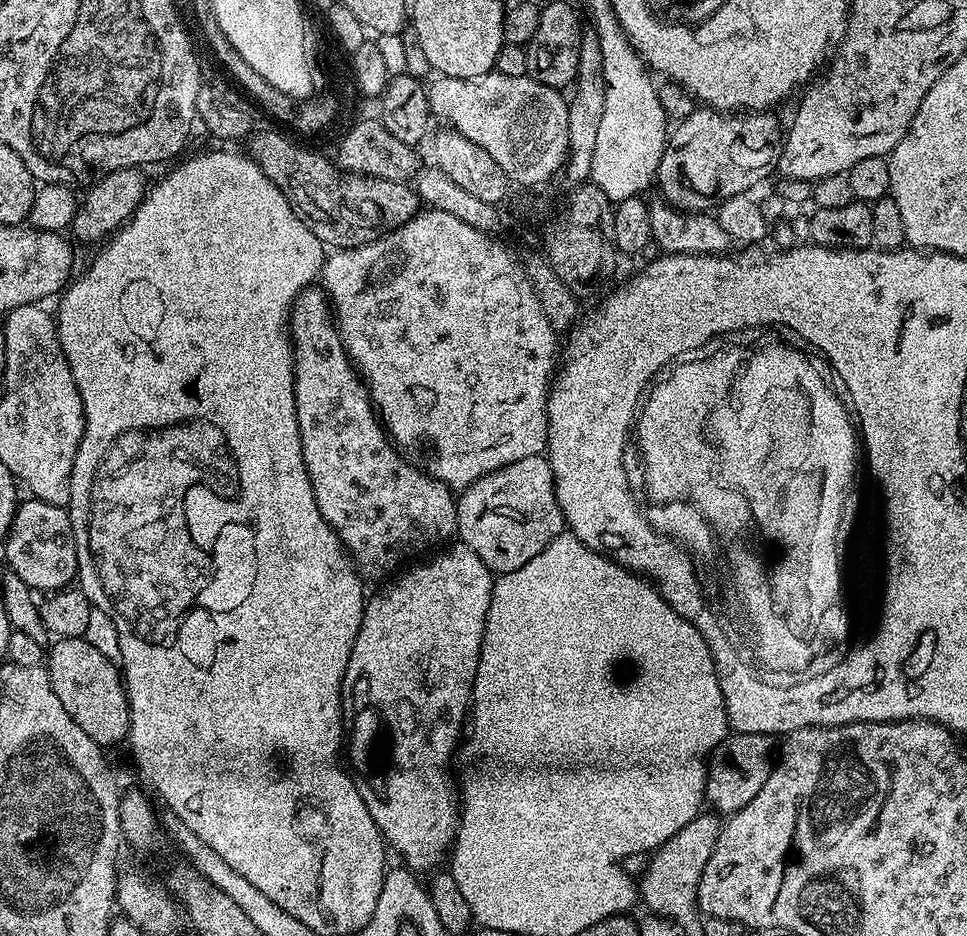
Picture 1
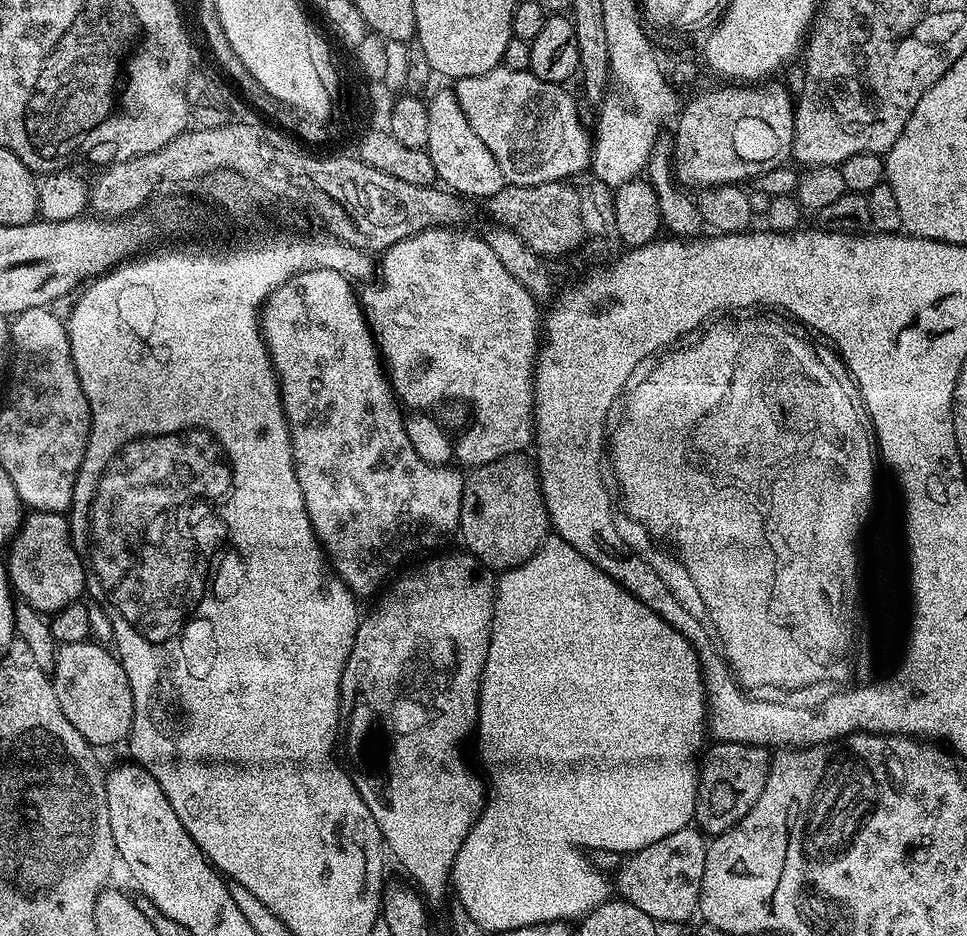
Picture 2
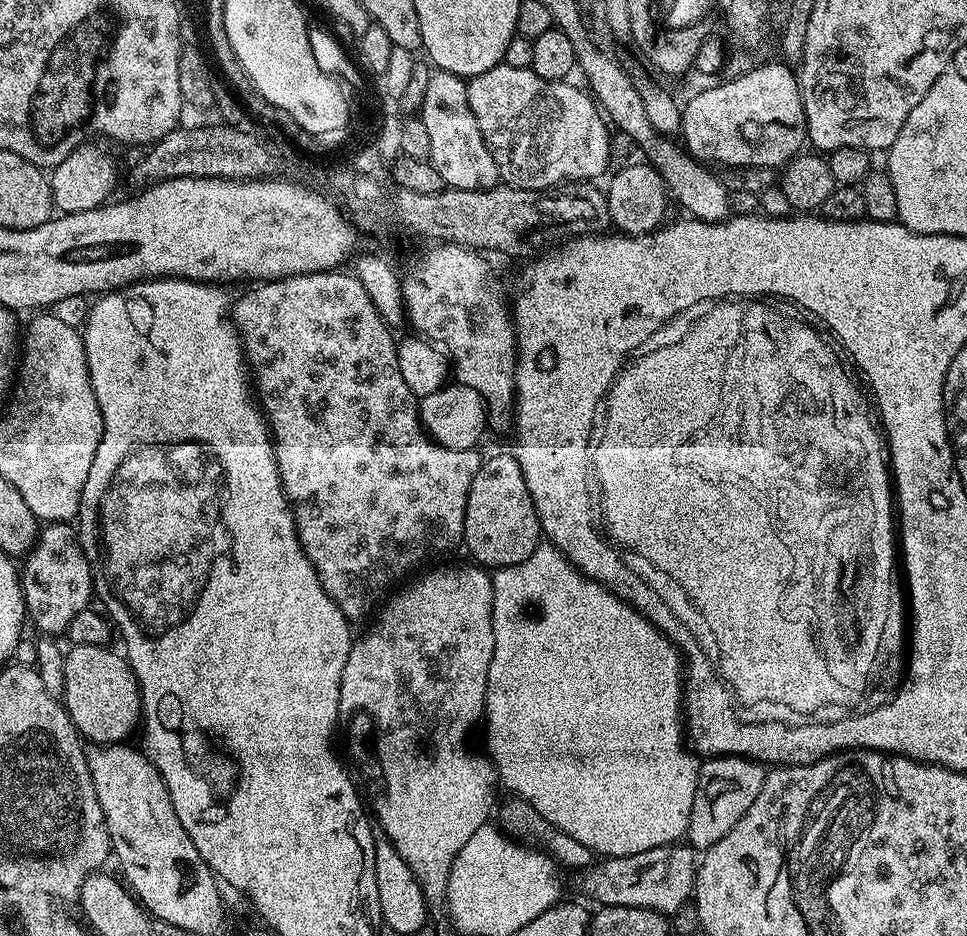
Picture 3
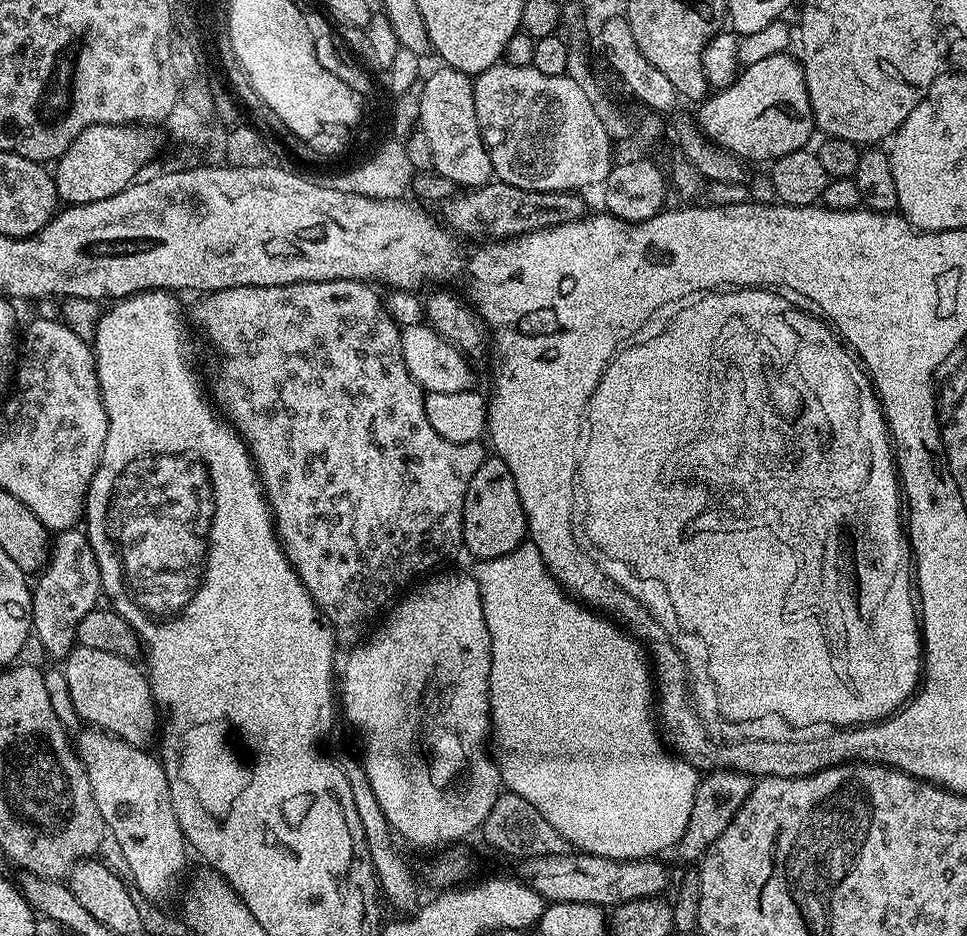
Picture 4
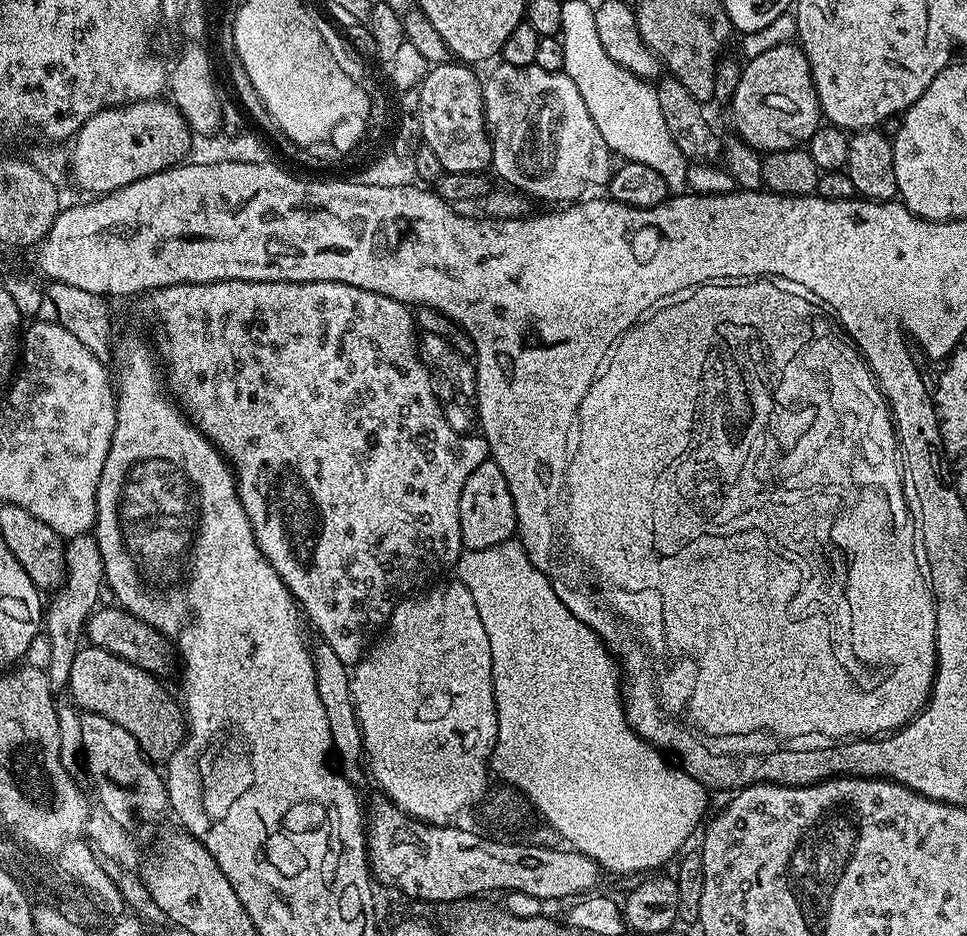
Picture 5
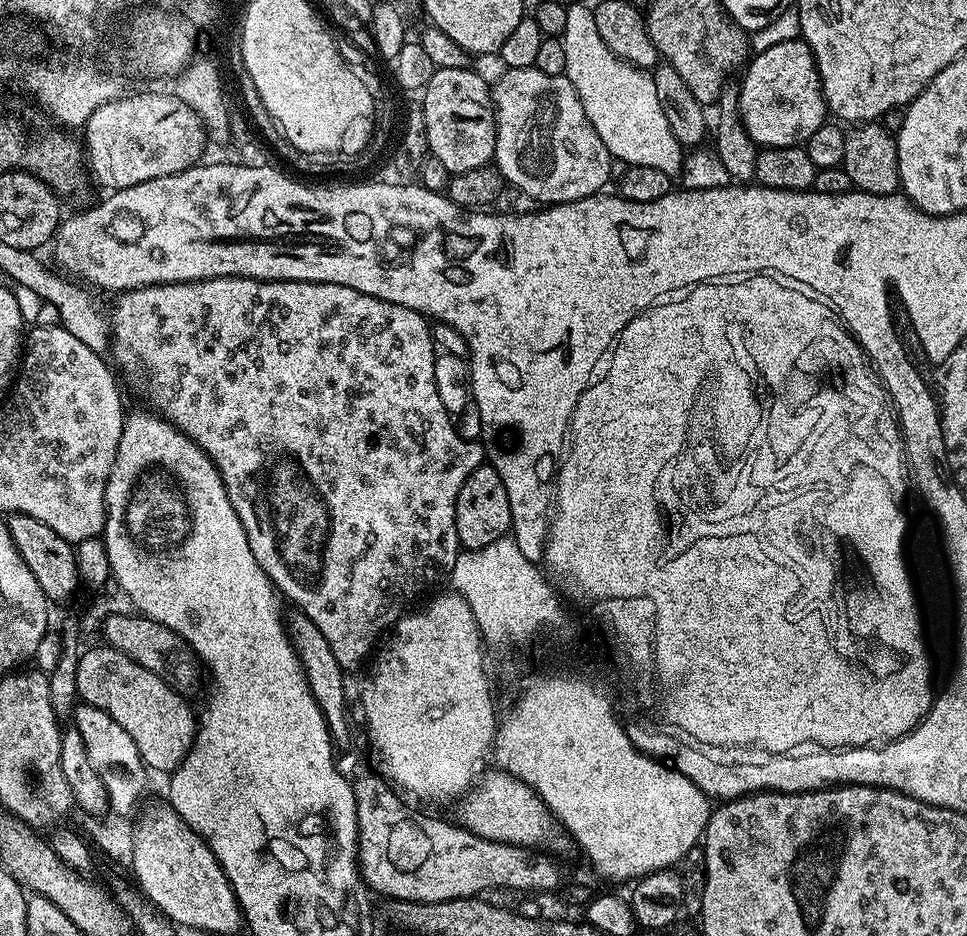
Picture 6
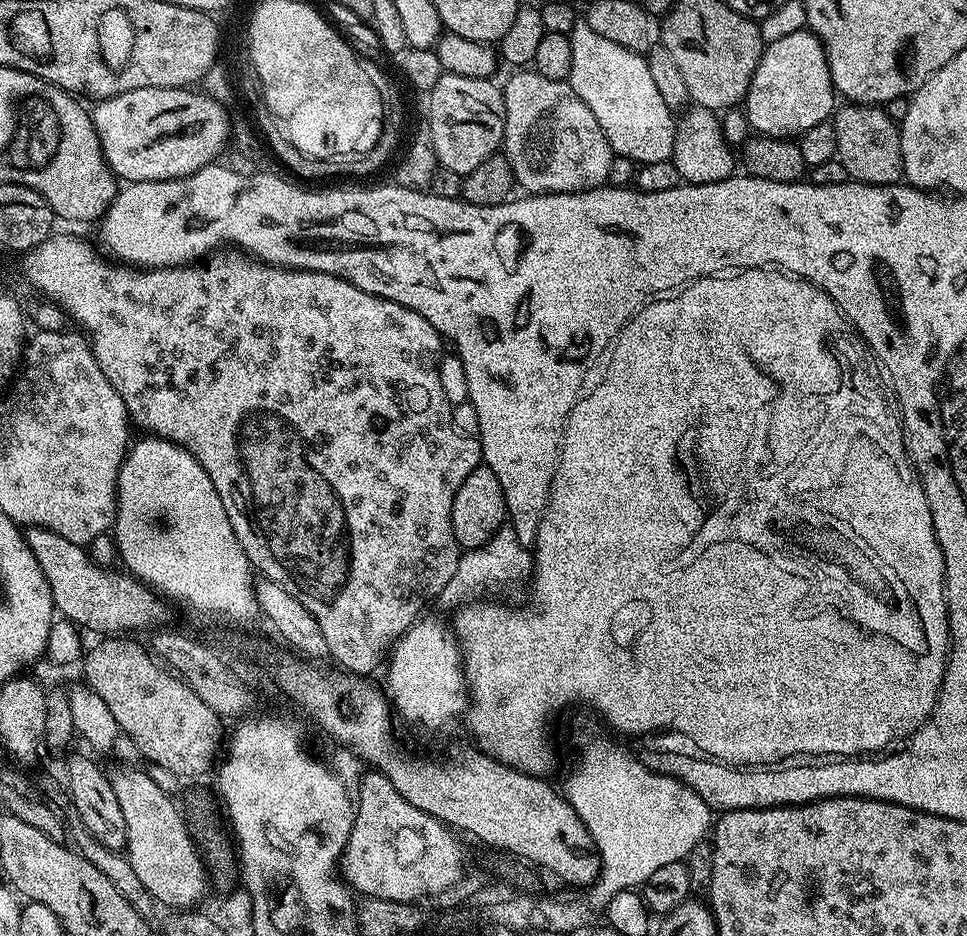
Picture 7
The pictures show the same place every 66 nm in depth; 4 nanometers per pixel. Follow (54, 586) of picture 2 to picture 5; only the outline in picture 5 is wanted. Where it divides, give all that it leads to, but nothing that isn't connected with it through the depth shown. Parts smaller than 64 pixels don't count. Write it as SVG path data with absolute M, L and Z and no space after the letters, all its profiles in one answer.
M95 535L73 536L64 545L64 582L55 589L52 605L47 605L42 624L50 642L50 666L48 667L48 685L53 690L67 689L70 682L70 666L79 654L84 636L84 625L89 616L101 603L100 591L105 591L104 563L102 550L98 550Z

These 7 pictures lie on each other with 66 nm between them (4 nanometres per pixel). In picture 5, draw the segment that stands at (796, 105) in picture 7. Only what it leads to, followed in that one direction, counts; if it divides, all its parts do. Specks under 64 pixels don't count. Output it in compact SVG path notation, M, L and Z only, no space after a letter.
M796 42L774 46L774 50L766 50L766 54L753 56L747 63L743 65L740 81L730 101L732 120L736 123L735 135L760 154L807 145L817 128L821 127L822 113L810 62L803 48Z

